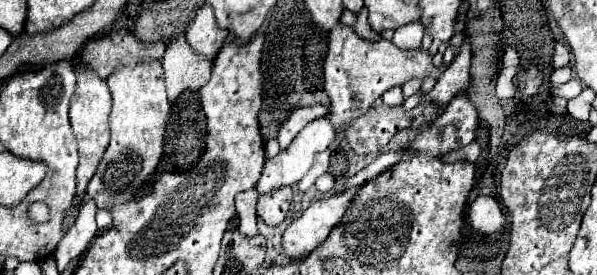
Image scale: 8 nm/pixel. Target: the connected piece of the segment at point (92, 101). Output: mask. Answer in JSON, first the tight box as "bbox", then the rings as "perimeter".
{"bbox":[70,66,112,200],"perimeter":[[[76,66],[76,76],[78,76],[78,88],[72,96],[70,104],[70,124],[78,142],[78,152],[80,152],[80,164],[78,164],[78,186],[76,186],[76,196],[82,200],[86,196],[86,186],[96,172],[102,154],[106,152],[106,146],[110,142],[110,126],[108,126],[108,116],[112,110],[112,98],[106,82],[98,78],[92,70],[82,66]]]}

